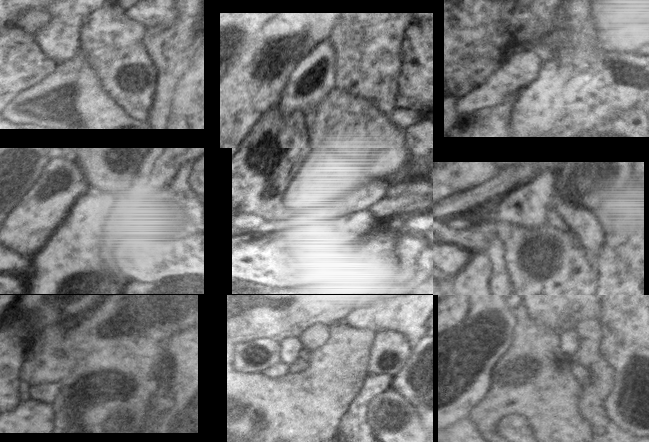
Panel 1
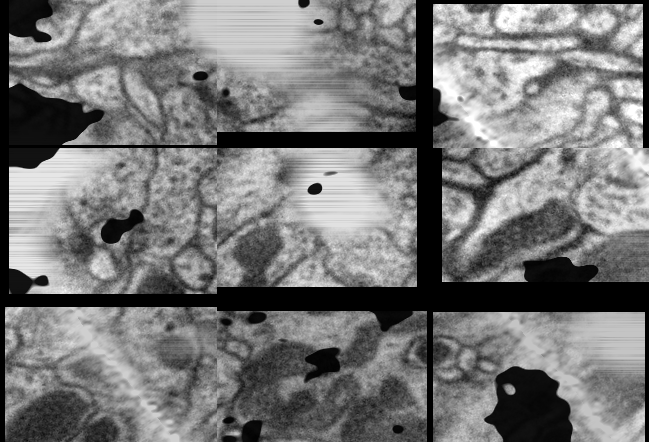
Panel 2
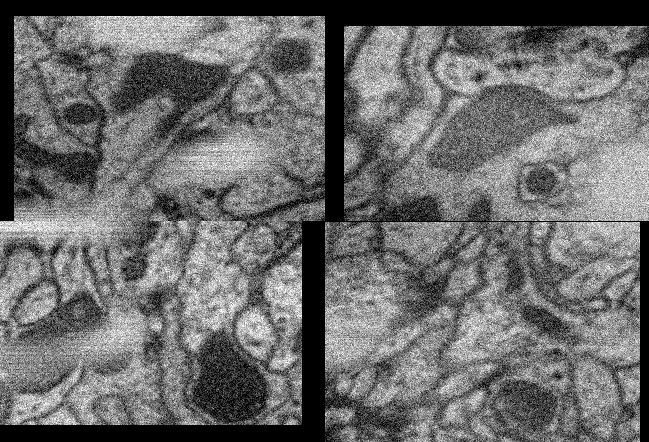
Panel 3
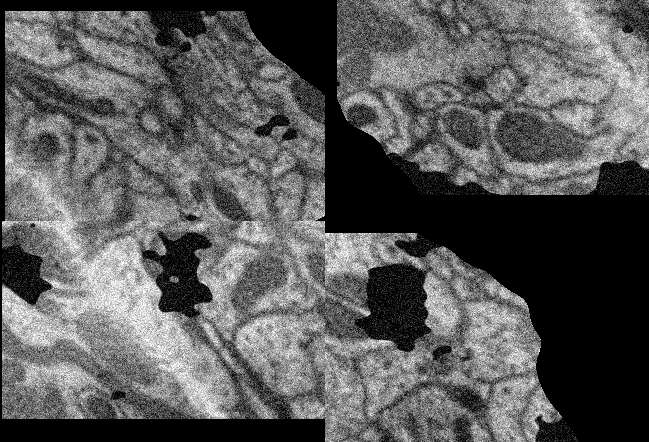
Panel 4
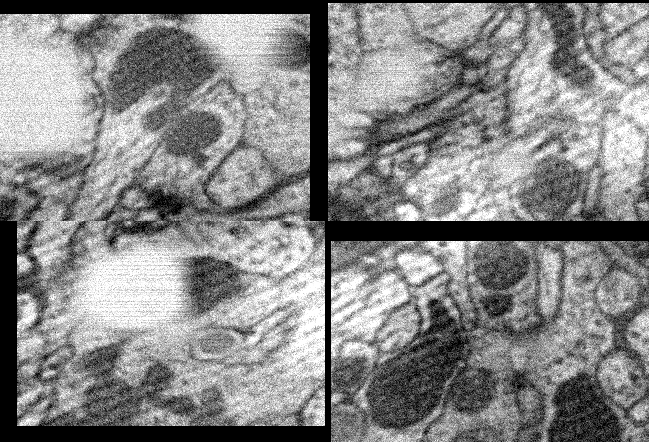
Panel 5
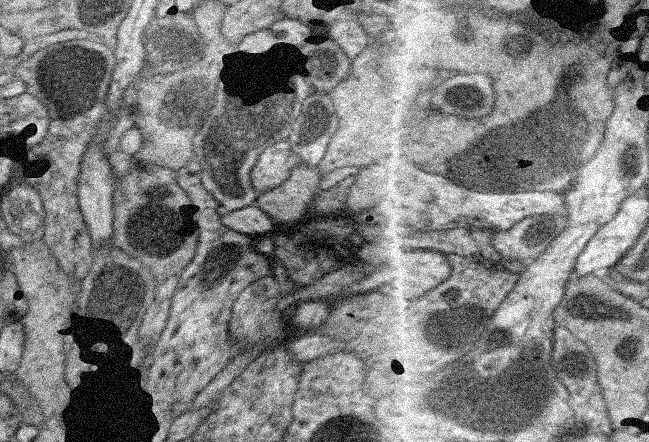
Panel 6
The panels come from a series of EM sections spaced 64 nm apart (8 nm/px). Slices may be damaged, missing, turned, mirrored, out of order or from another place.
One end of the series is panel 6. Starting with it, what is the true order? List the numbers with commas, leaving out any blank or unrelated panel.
6, 5, 3, 1, 2, 4

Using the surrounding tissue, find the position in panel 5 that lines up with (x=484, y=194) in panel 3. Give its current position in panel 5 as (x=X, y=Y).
(x=157, y=352)

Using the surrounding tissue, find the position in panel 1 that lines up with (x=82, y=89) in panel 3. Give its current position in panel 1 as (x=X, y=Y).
(x=135, y=43)

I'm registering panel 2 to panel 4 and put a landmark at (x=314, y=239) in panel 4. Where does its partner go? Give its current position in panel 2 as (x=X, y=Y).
(x=271, y=195)

